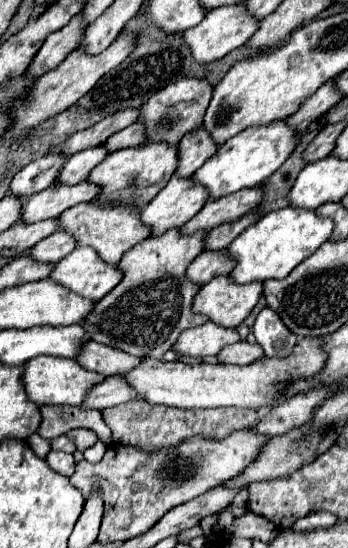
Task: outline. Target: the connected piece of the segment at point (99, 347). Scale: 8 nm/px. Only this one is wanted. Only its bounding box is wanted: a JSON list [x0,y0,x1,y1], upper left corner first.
[76,342,142,376]

